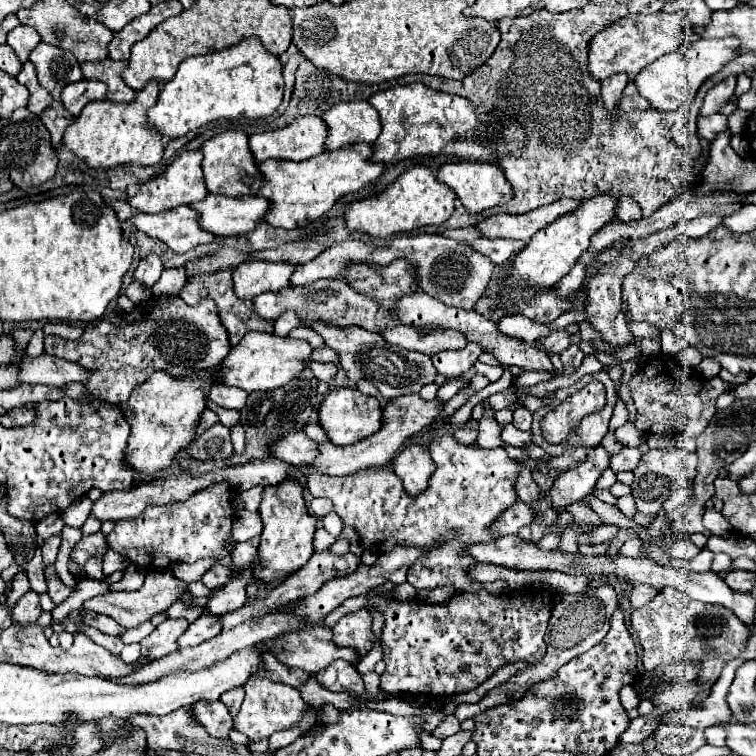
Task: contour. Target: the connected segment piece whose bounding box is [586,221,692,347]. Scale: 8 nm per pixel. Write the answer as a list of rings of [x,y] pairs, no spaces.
[[[680,221],[680,223],[672,225],[670,229],[664,229],[664,231],[660,231],[660,233],[648,235],[646,239],[634,239],[634,241],[632,241],[632,247],[624,247],[624,249],[622,249],[622,255],[620,255],[614,263],[610,263],[610,265],[600,265],[596,271],[592,271],[592,275],[590,275],[590,279],[588,279],[588,307],[586,307],[586,311],[588,311],[588,315],[590,315],[590,323],[592,323],[604,337],[614,339],[614,341],[610,341],[610,345],[622,347],[622,345],[628,345],[628,343],[634,341],[632,333],[628,331],[628,319],[626,319],[626,315],[620,313],[622,279],[638,265],[638,259],[642,259],[644,255],[650,255],[650,253],[666,247],[666,243],[674,241],[678,235],[690,235],[690,233],[692,233],[690,223],[682,223],[682,221]]]

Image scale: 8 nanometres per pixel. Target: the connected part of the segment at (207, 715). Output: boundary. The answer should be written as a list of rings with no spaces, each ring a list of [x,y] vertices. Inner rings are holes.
[[[202,701],[192,707],[196,719],[204,725],[204,729],[218,739],[228,739],[232,729],[232,717],[224,703],[220,701]]]

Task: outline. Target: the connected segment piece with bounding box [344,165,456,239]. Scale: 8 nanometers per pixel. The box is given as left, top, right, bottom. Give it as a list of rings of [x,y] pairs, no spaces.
[[[414,165],[412,169],[402,173],[392,185],[388,185],[382,193],[348,203],[344,217],[350,229],[364,231],[376,239],[386,239],[390,235],[412,231],[416,227],[442,225],[452,215],[454,205],[456,193],[450,187],[442,185],[426,165]]]

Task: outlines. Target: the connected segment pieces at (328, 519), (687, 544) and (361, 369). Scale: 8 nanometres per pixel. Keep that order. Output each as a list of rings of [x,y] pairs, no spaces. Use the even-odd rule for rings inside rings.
[[[328,513],[324,519],[322,519],[322,525],[324,525],[324,529],[330,533],[330,535],[334,535],[334,537],[338,537],[340,533],[342,533],[342,527],[344,527],[344,523],[342,523],[342,519],[338,517],[338,513]]]
[[[686,537],[686,539],[680,539],[674,547],[670,547],[670,557],[672,557],[672,559],[686,559],[686,561],[690,561],[690,559],[694,559],[700,551],[702,551],[702,549],[696,547],[696,545],[690,541],[690,537]]]
[[[310,323],[310,329],[324,339],[326,347],[336,351],[338,363],[346,371],[350,381],[356,383],[360,379],[366,379],[388,399],[396,399],[398,395],[418,393],[420,387],[424,387],[426,383],[434,383],[438,375],[428,355],[422,355],[418,351],[408,351],[398,345],[390,345],[378,333],[366,331],[362,327],[334,327],[330,323]]]

